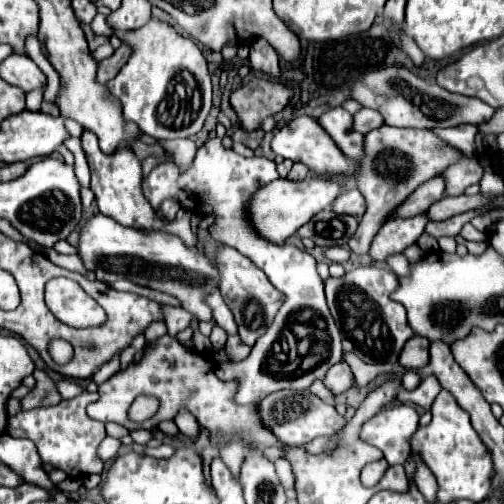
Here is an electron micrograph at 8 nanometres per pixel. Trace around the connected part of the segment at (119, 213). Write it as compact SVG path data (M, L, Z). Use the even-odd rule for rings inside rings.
M83 130L81 134L81 148L87 156L89 168L91 168L91 190L95 194L95 202L101 210L101 214L125 224L125 226L135 226L135 228L155 228L155 230L167 230L171 234L181 236L187 244L195 242L195 234L191 232L191 212L187 210L179 210L175 220L171 222L163 222L155 216L155 210L149 206L149 202L145 200L145 196L141 194L141 162L135 156L135 152L131 150L129 144L121 144L121 148L117 148L117 152L113 154L105 154L99 148L97 136L93 136L93 132Z

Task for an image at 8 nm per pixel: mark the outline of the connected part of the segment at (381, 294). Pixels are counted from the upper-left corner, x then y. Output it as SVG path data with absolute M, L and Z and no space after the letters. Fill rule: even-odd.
M377 266L349 270L343 278L329 278L325 282L327 304L343 336L343 352L355 352L363 362L369 364L397 362L403 344L415 334L409 328L405 308L389 298L397 284L399 278L389 268Z

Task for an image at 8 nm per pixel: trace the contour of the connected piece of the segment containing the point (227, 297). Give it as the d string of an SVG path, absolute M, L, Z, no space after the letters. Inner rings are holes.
M221 246L219 252L215 254L215 262L217 262L217 268L221 272L221 296L235 316L235 322L239 326L239 336L245 344L253 346L255 340L273 322L273 316L281 308L281 300L285 300L285 298L269 282L265 272L261 268L257 268L247 256L243 256L235 248Z

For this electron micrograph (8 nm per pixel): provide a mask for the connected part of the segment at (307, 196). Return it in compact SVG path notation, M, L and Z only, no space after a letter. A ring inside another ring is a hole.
M307 176L303 182L291 182L285 178L277 178L265 188L257 190L257 196L249 200L249 224L253 224L253 230L273 242L273 244L283 244L289 236L297 232L299 226L303 226L307 220L311 220L313 214L331 208L333 200L341 194L343 186L335 180L327 180L321 176Z

